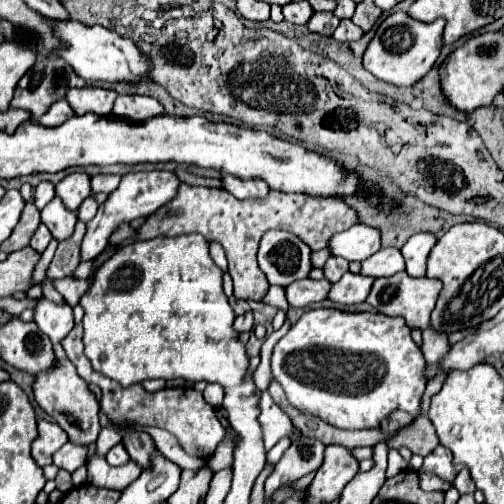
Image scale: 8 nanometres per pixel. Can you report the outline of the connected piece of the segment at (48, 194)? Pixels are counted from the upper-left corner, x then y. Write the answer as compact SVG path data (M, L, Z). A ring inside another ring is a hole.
M40 181L38 187L36 187L36 207L42 209L50 199L54 197L54 183L50 181Z

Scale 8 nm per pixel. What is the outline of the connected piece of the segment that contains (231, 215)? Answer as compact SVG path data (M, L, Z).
M182 183L180 195L160 207L160 211L152 213L146 223L138 229L138 237L134 241L154 239L158 235L176 237L198 231L208 241L218 241L228 257L228 271L234 281L234 295L238 299L262 301L270 283L266 275L260 271L256 261L256 251L260 239L266 231L282 229L300 237L312 251L324 249L332 235L350 229L358 223L358 213L340 197L314 197L306 193L278 193L272 191L268 199L262 201L240 201L226 189L210 189L210 187L192 187Z

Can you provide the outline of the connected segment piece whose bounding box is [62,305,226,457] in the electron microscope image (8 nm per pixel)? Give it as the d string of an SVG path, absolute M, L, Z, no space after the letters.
M80 305L74 307L74 319L76 325L74 329L68 333L68 337L62 341L62 347L66 349L68 359L74 363L74 367L78 369L78 375L88 381L94 383L102 389L102 397L100 397L100 409L106 415L110 425L120 425L120 423L138 423L142 427L160 427L166 429L168 433L172 433L178 443L182 445L182 449L188 455L194 457L212 457L216 453L218 443L224 441L226 437L226 429L220 423L220 419L216 417L216 407L212 407L210 403L206 403L206 399L202 397L200 391L194 389L160 389L156 393L148 393L144 391L142 385L132 385L132 387L120 387L116 381L96 373L92 369L92 365L88 363L88 359L82 353L82 319L84 311Z

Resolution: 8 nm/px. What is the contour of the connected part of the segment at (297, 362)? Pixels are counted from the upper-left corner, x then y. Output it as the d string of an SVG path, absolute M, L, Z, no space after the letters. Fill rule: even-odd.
M332 307L310 309L290 327L290 331L276 343L276 347L272 351L272 375L280 381L290 405L298 407L302 413L314 415L314 417L326 421L328 425L334 425L334 427L340 427L340 429L374 429L374 427L380 427L380 423L386 417L390 417L394 411L420 415L422 395L424 395L424 389L426 389L426 361L424 361L422 349L410 337L410 329L408 329L404 317L388 317L384 313L368 313L368 311L350 313L350 311L340 311L340 309L332 309Z

